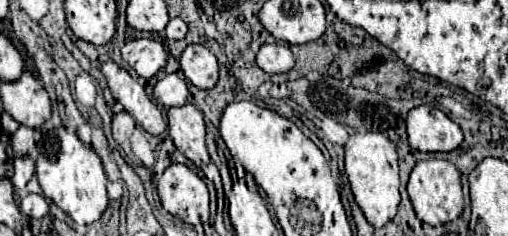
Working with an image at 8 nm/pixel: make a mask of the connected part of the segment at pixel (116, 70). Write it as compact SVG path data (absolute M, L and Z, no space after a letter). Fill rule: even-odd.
M106 62L102 68L102 74L108 80L110 92L124 106L124 110L136 120L138 126L142 126L146 132L158 136L166 130L166 122L158 106L146 96L144 86L140 86L122 66L116 62Z

